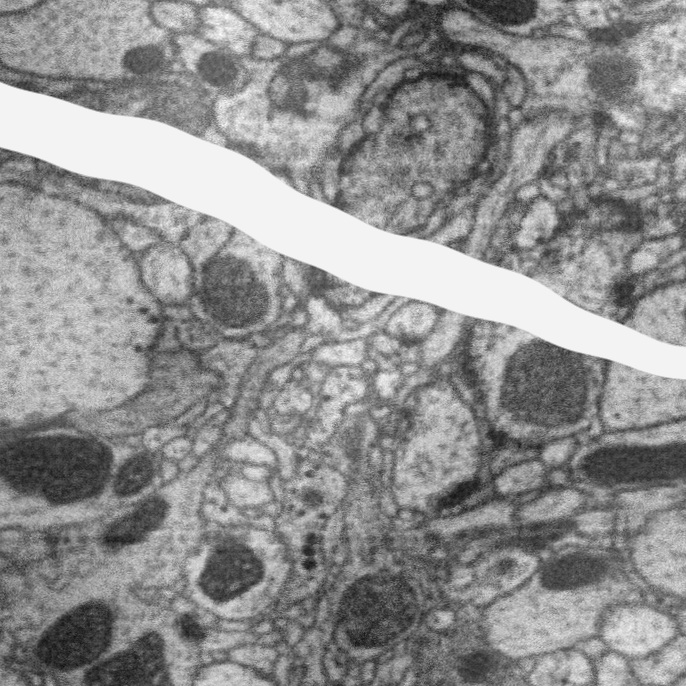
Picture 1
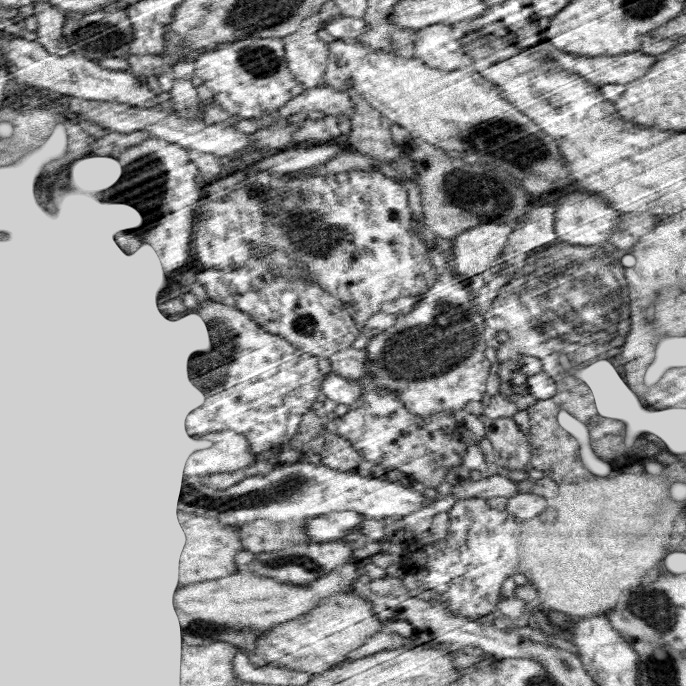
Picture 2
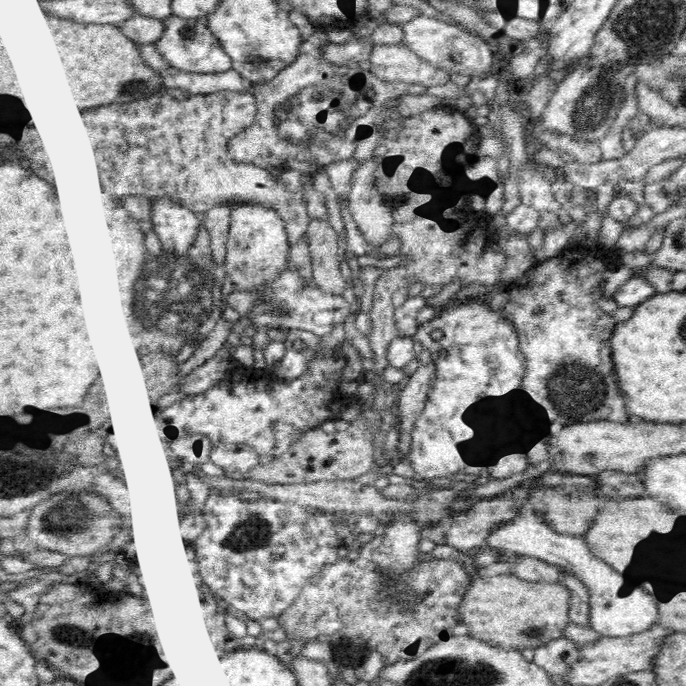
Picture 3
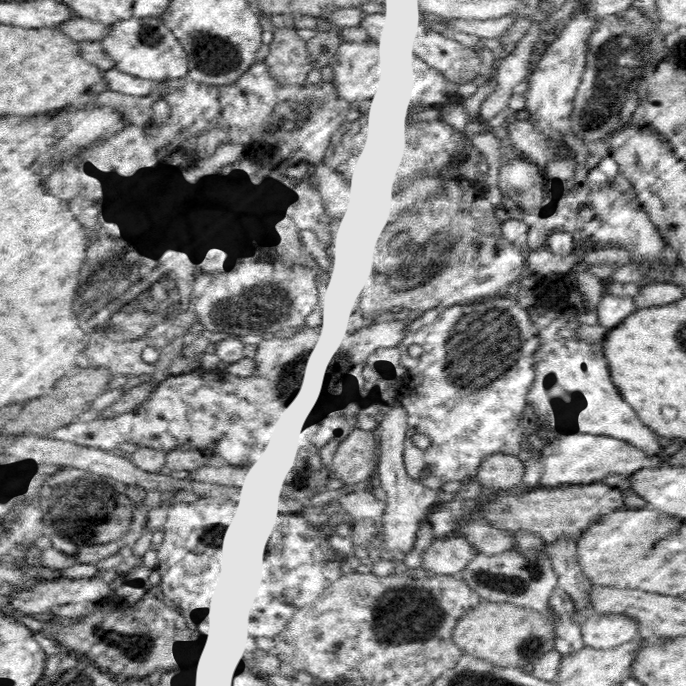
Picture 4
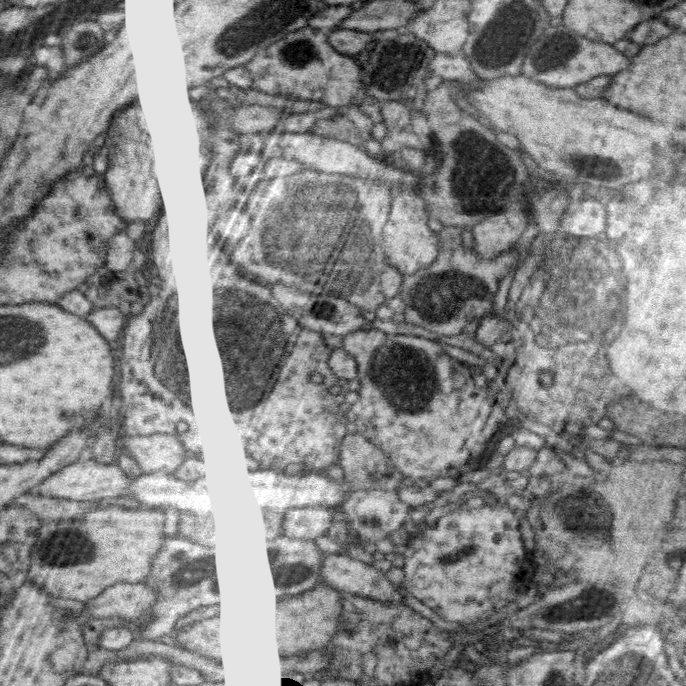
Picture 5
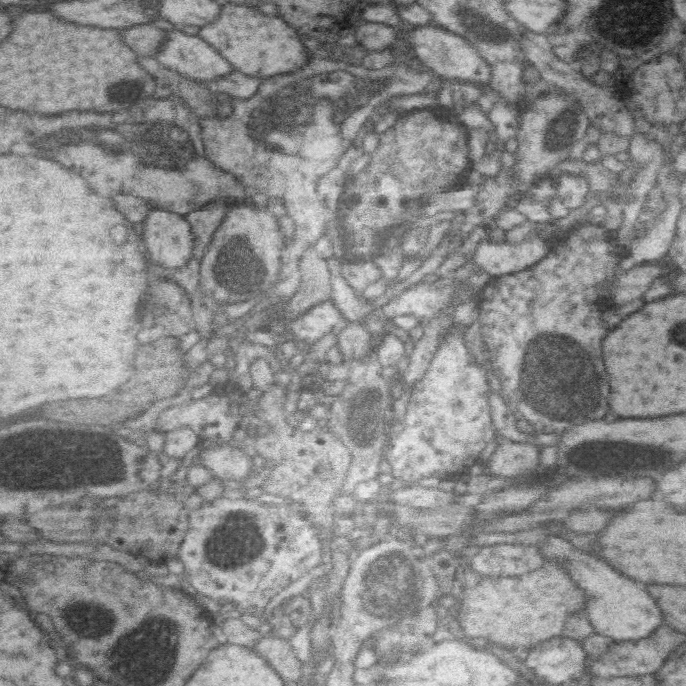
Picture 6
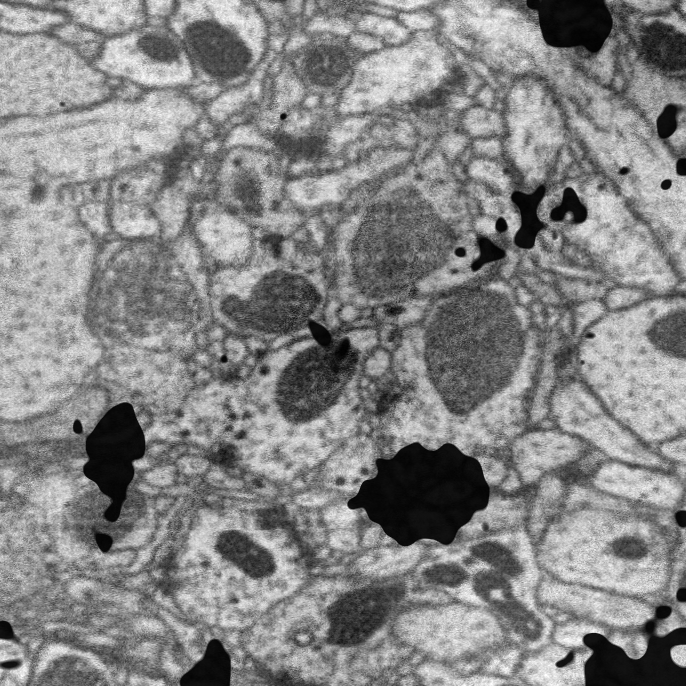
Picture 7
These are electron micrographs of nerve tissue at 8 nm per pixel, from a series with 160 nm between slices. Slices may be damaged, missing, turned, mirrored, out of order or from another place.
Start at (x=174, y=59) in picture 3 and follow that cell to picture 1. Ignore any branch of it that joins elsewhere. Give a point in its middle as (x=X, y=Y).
(x=222, y=25)

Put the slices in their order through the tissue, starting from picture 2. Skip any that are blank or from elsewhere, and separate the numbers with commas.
2, 5, 7, 4, 3, 6, 1

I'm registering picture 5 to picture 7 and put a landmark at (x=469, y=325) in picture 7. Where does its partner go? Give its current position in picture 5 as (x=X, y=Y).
(x=236, y=323)

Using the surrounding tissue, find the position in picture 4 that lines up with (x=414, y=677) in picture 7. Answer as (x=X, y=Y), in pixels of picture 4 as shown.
(x=449, y=685)

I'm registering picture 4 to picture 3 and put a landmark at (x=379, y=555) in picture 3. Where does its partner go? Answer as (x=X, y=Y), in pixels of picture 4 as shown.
(x=387, y=568)

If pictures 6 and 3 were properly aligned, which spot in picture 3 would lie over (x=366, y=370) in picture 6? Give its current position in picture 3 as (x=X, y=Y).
(x=382, y=365)

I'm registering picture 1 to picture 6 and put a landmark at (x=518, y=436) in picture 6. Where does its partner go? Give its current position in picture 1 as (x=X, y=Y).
(x=511, y=457)

